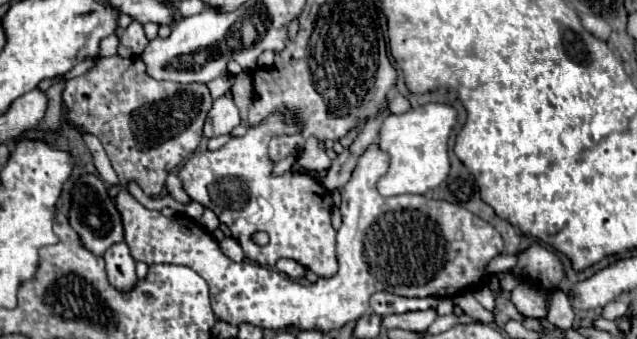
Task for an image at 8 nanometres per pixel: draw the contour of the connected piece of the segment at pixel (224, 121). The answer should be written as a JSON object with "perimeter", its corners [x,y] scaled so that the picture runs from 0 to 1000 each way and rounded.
{"perimeter":[[[350,280],[334,298],[331,339],[325,339],[322,375],[319,375],[319,404],[344,404],[344,398],[359,398],[366,375],[378,363],[375,322],[366,304],[363,280]]]}

